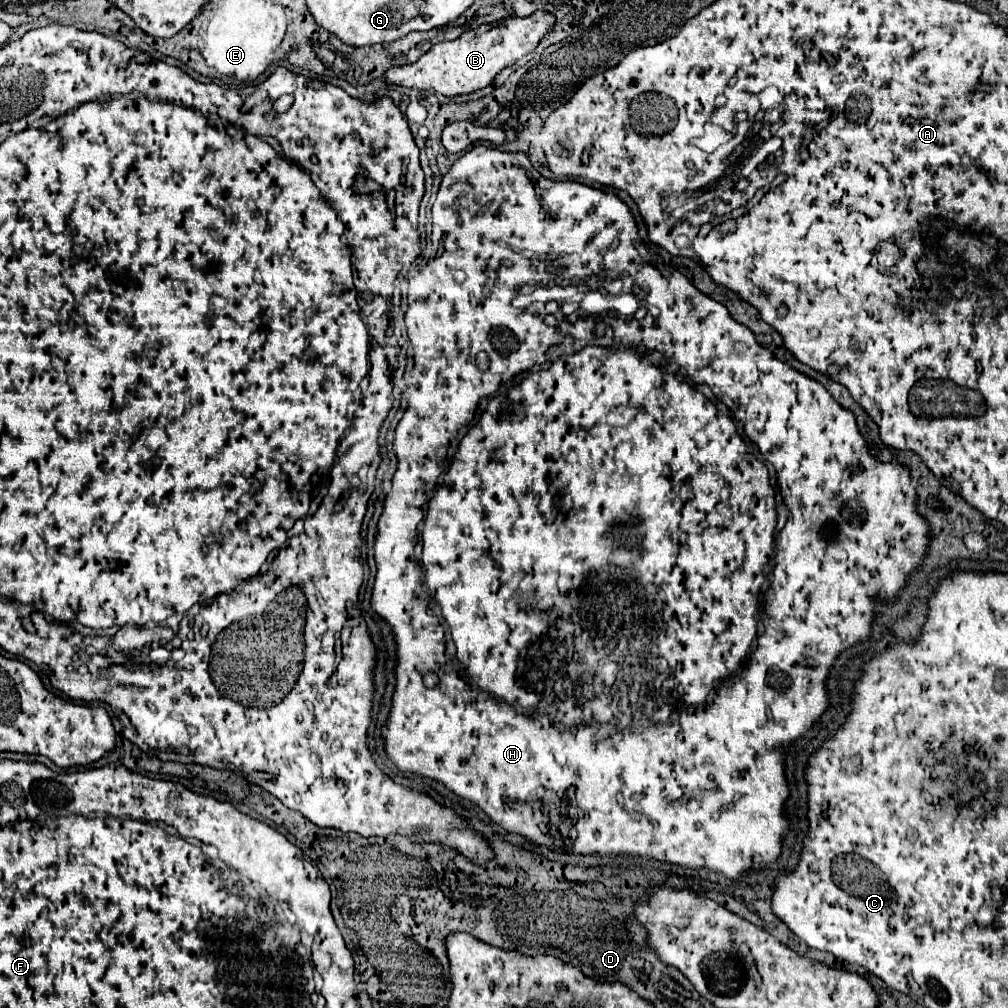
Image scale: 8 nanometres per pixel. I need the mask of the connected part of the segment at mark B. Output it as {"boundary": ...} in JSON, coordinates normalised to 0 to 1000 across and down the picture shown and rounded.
{"boundary":[[[538,10],[522,18],[504,18],[488,26],[480,24],[472,30],[460,32],[456,38],[448,42],[431,44],[411,63],[383,69],[381,79],[385,83],[395,83],[395,85],[413,87],[413,89],[429,89],[440,95],[466,93],[484,85],[498,67],[510,63],[514,58],[528,52],[534,46],[534,42],[540,38],[544,28],[548,26],[550,26],[550,16]]]}

